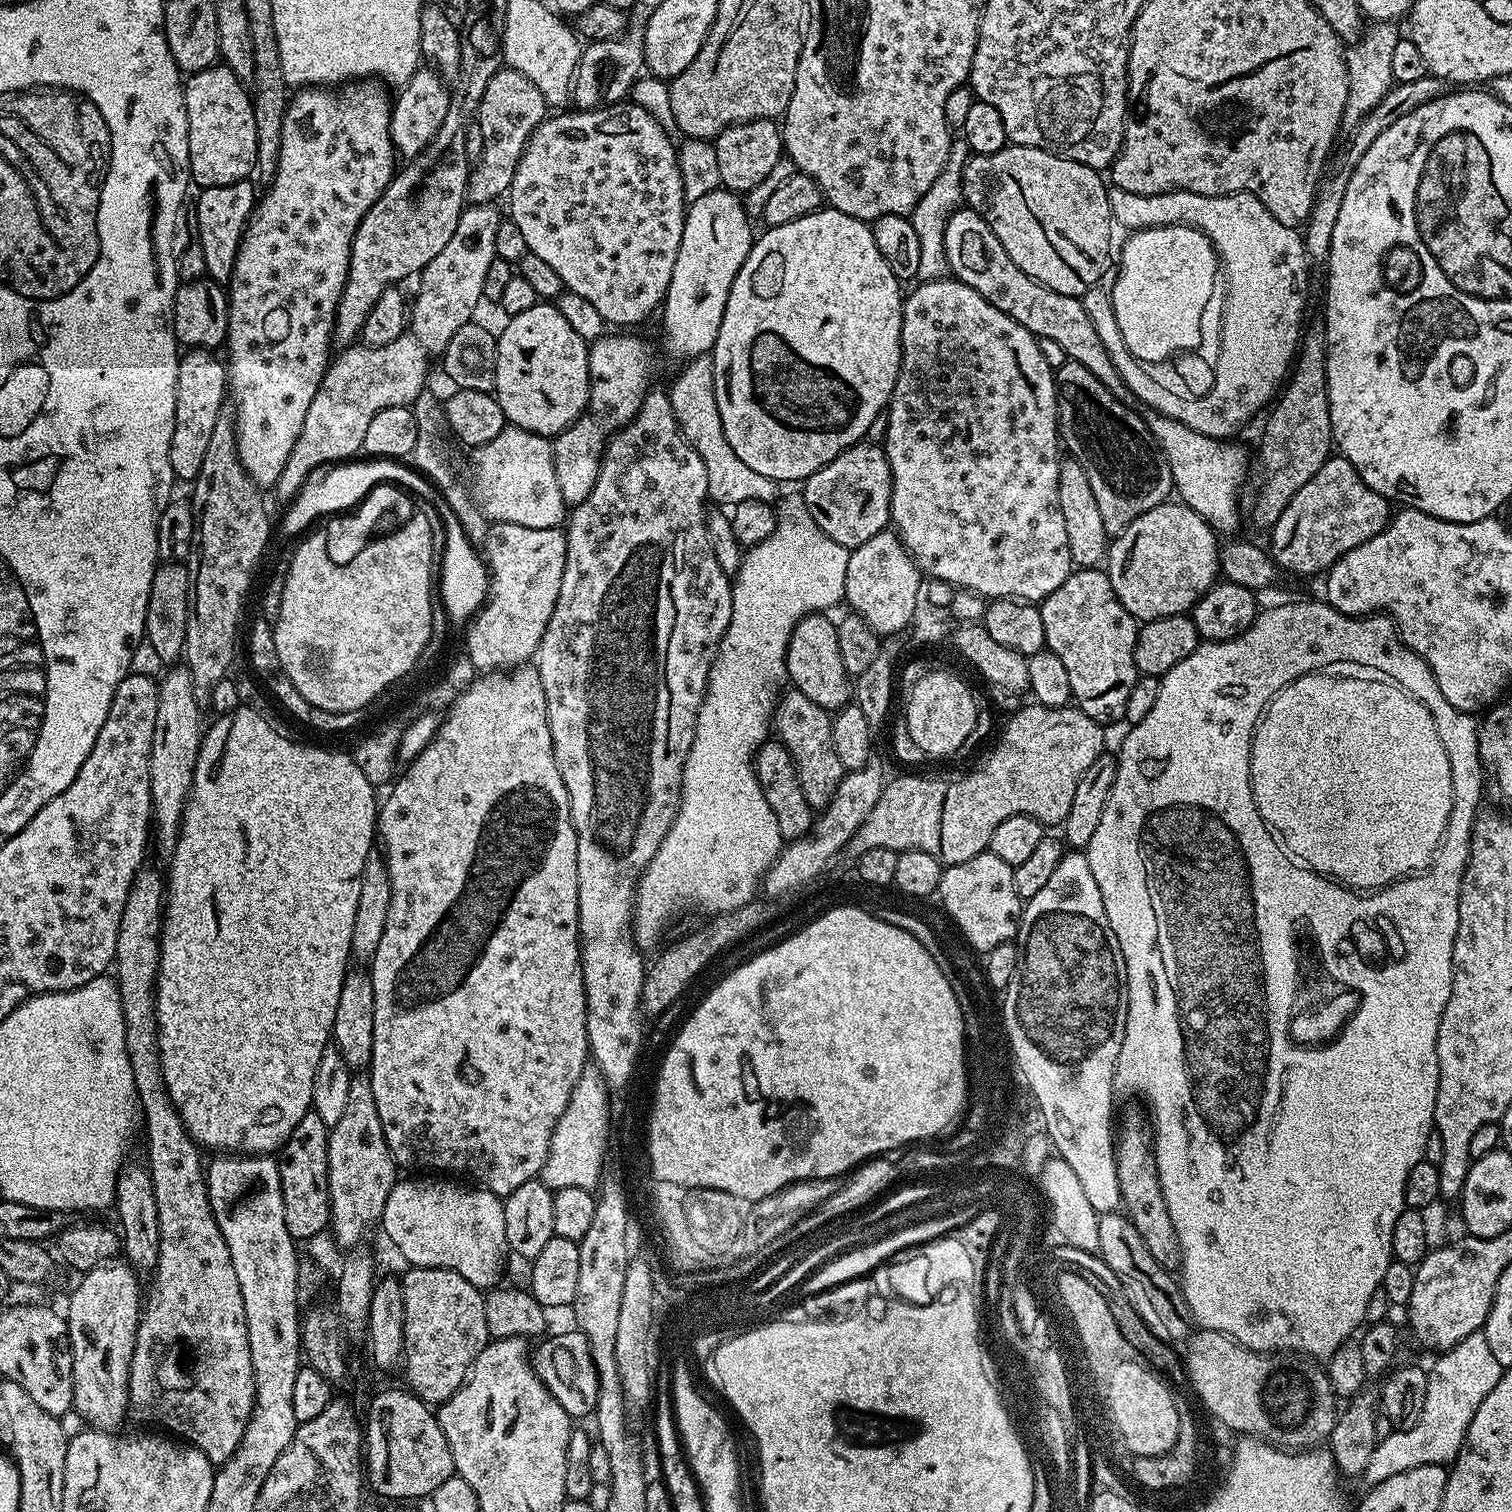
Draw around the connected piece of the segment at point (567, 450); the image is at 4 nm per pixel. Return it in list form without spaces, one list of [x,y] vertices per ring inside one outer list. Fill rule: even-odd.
[[[599,336],[597,340],[591,341],[588,365],[590,390],[587,409],[565,432],[555,437],[552,446],[558,490],[562,490],[562,498],[568,506],[581,504],[590,494],[598,478],[600,459],[604,456],[609,440],[635,418],[644,397],[650,391],[648,352],[636,336]]]

